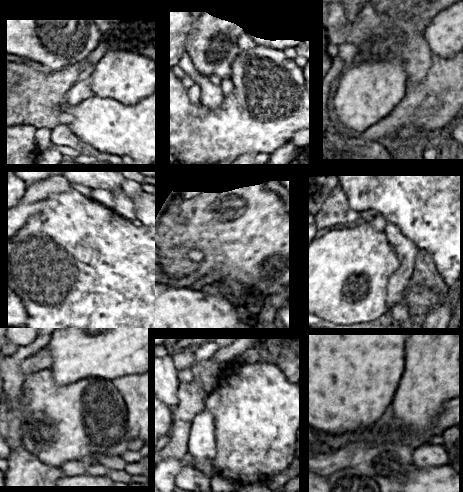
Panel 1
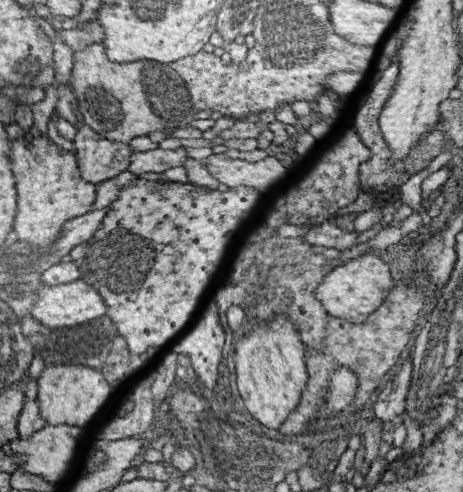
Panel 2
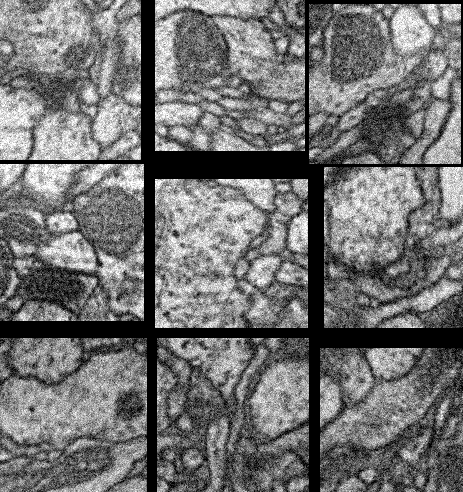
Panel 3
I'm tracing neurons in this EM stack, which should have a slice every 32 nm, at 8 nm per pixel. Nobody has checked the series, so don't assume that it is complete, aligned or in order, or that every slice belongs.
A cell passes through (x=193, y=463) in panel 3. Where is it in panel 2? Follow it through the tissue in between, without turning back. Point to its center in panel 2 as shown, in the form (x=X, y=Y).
(x=183, y=460)

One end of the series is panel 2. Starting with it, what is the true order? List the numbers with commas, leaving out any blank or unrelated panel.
2, 1, 3

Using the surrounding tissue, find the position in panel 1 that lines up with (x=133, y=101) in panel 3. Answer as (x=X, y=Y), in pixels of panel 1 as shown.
(x=50, y=461)

